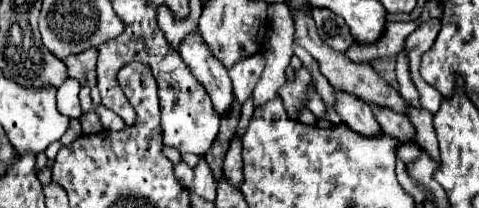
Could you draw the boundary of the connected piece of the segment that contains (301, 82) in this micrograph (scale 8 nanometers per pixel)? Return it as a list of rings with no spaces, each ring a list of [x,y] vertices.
[[[300,67],[294,73],[294,81],[284,83],[284,87],[278,89],[278,97],[282,99],[290,119],[300,119],[300,111],[306,107],[308,101],[308,93],[306,93],[308,87],[312,87],[312,77],[306,67]]]

